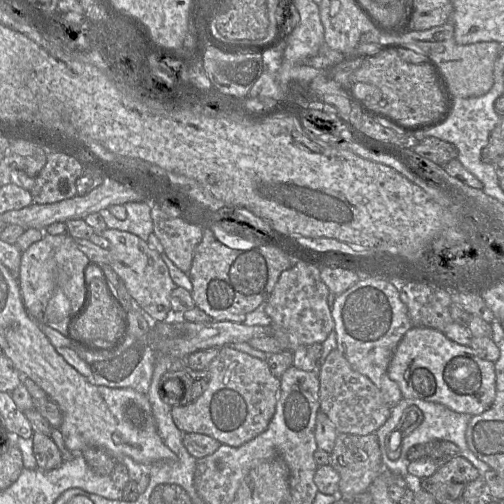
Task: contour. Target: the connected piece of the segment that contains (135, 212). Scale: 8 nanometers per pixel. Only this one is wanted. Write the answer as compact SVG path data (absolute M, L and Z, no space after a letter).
M147 200L128 202L124 206L127 218L123 221L116 219L108 209L102 209L98 213L109 229L129 232L147 242L149 235L153 232L153 221L151 218L152 202Z

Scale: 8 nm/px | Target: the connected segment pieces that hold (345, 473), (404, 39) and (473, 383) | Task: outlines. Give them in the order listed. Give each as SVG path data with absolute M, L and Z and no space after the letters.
M338 433L329 463L340 475L339 497L348 501L356 494L368 491L372 482L384 470L378 437L375 433L355 435Z
M451 21L428 30L410 30L402 35L382 35L381 42L408 43L440 68L445 81L456 98L474 98L485 95L494 84L494 65L502 45L497 42L478 42L468 45L459 45L454 39L454 26Z
M412 327L406 332L393 353L388 375L399 385L403 398L440 403L471 416L490 408L497 392L493 362L480 358L470 346L460 345L429 327Z

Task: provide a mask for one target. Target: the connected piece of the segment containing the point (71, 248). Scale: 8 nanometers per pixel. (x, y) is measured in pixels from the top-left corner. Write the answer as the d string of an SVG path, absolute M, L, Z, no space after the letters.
M45 233L40 241L22 252L18 285L29 315L36 322L45 324L66 336L71 315L84 303L87 290L84 273L90 263L68 233L61 235Z

